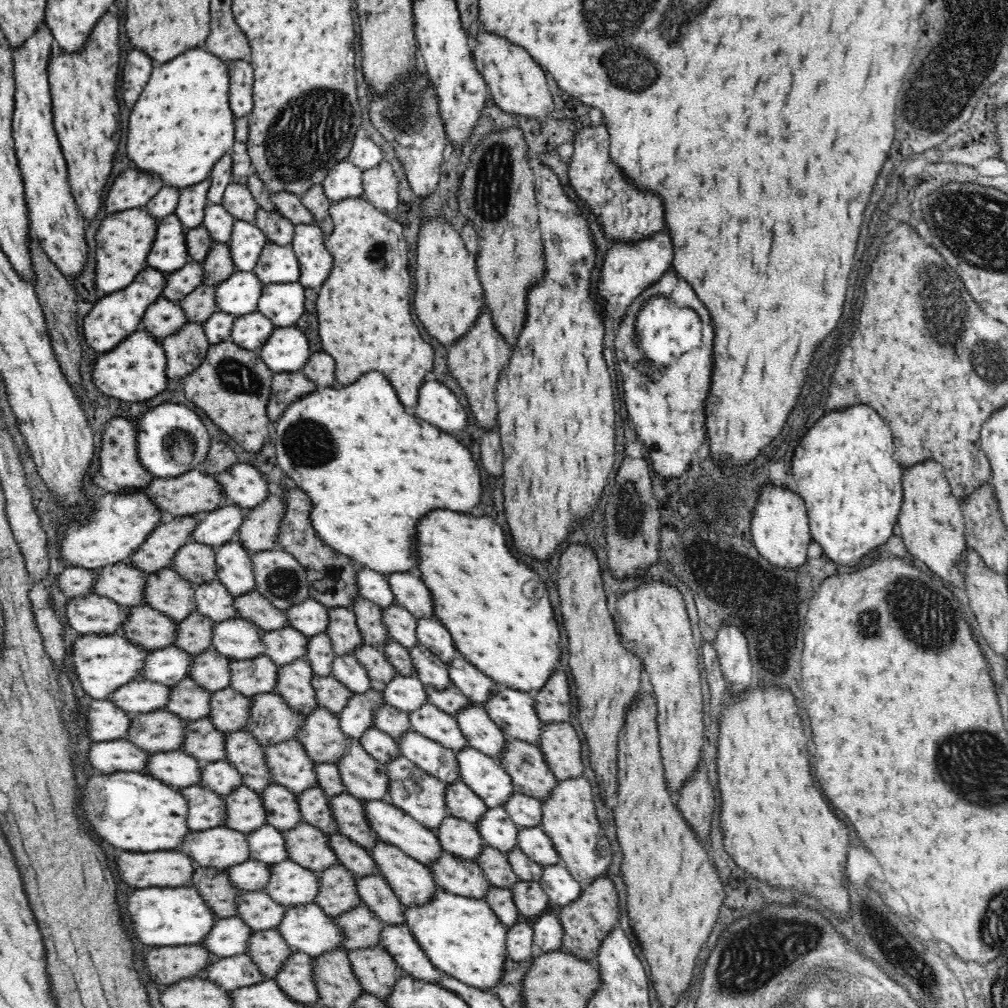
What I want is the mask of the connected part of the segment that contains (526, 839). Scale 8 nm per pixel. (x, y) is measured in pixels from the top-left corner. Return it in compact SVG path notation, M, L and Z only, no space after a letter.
M542 826L518 827L518 832L518 848L532 861L542 867L562 863L560 856L553 848L552 839L545 834Z

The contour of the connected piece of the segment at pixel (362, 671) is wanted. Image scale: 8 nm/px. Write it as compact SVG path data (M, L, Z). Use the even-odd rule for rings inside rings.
M353 654L336 656L334 664L332 664L332 676L355 694L370 689L370 675Z

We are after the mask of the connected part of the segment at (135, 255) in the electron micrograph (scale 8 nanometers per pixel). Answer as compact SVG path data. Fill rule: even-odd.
M136 207L116 213L108 213L95 234L96 265L95 288L105 294L112 294L132 284L142 269L148 268L146 258L156 236L159 220L144 208Z

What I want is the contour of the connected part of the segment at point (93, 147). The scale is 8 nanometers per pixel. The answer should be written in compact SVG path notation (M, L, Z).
M106 14L84 42L82 50L65 52L55 47L48 62L48 80L52 95L53 125L67 166L68 182L79 213L92 222L104 204L104 186L110 180L114 154L120 142L120 104L116 98L118 80L118 26L120 22Z

